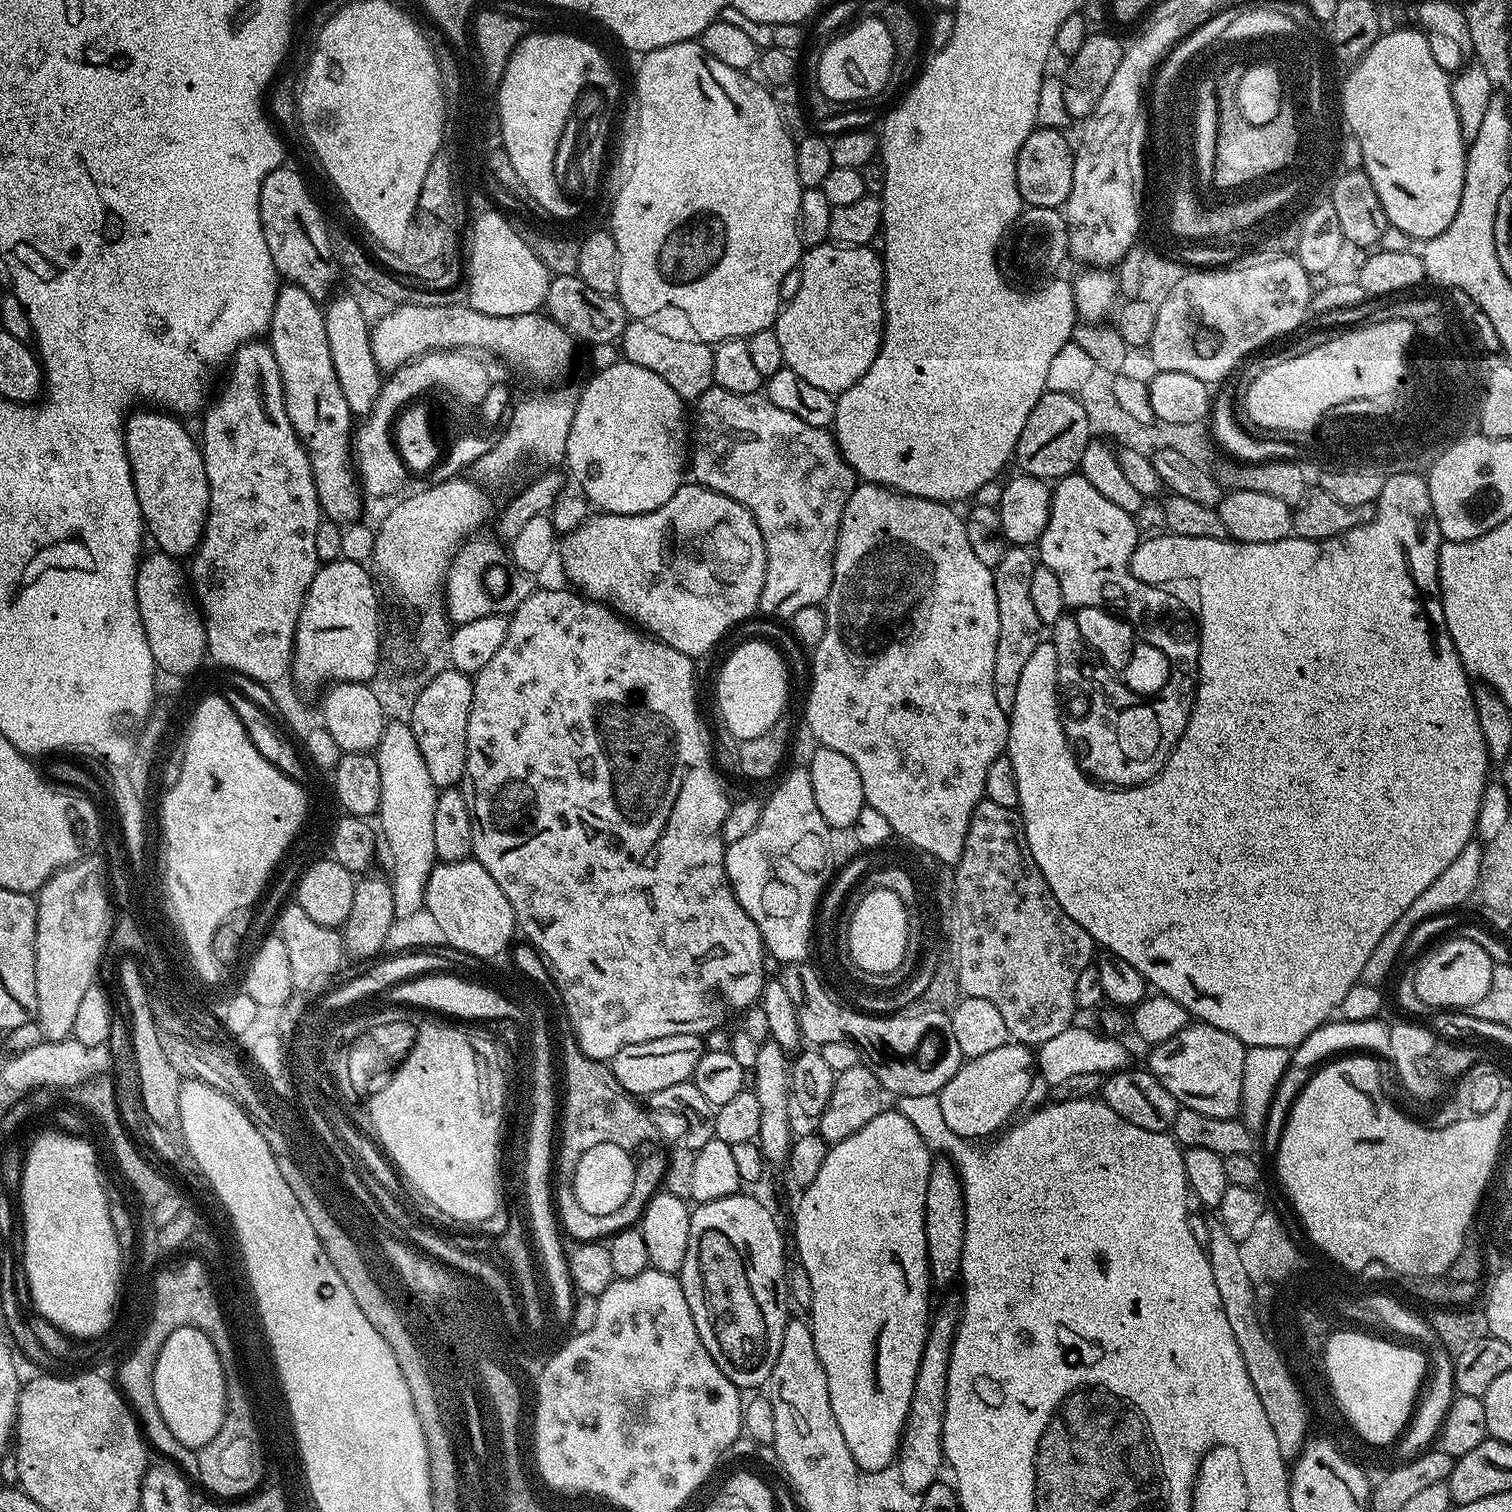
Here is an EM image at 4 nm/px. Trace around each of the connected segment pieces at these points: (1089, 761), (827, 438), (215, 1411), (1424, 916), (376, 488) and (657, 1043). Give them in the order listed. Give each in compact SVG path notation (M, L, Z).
M1088 692L1088 696L1092 696L1092 704L1084 708L1084 712L1088 712L1088 716L1084 716L1084 724L1070 725L1070 736L1074 741L1074 751L1080 767L1091 779L1114 788L1134 788L1137 784L1147 784L1156 779L1164 769L1164 763L1168 761L1173 748L1154 748L1146 758L1122 758L1126 752L1116 746L1116 738L1110 736L1112 730L1104 728L1108 720L1120 714L1120 700L1128 698L1128 702L1132 704L1130 698L1134 696L1134 692Z
M715 386L706 389L704 393L694 401L696 408L696 425L690 428L690 472L693 472L695 483L703 488L714 490L726 498L734 498L754 518L758 530L762 530L762 542L766 546L766 554L762 558L764 564L764 585L758 588L758 608L768 616L781 616L787 618L793 616L797 610L802 610L802 606L823 605L828 599L828 591L832 585L832 559L836 553L836 539L839 534L839 526L842 522L843 511L846 510L847 500L852 491L858 485L858 477L852 468L844 460L844 455L836 444L835 435L829 429L810 426L810 422L802 422L802 418L797 418L794 414L774 406L766 394L755 392L754 394L730 394L726 390Z
M183 1328L174 1330L170 1338L162 1346L156 1356L156 1365L152 1375L152 1393L156 1399L158 1410L162 1410L162 1418L166 1418L166 1426L174 1433L174 1438L186 1447L199 1450L203 1444L210 1442L224 1421L224 1405L226 1403L226 1375L224 1376L225 1361L216 1352L210 1337L202 1328Z
M1479 843L1467 844L1462 854L1458 854L1458 858L1454 858L1454 862L1450 862L1450 866L1446 866L1446 870L1442 870L1442 874L1438 874L1438 878L1434 878L1434 882L1430 882L1430 886L1426 886L1422 894L1418 894L1418 898L1414 898L1414 903L1406 909L1406 914L1402 914L1402 918L1398 918L1398 922L1394 922L1394 926L1390 926L1390 930L1382 934L1378 946L1374 946L1374 954L1370 954L1370 959L1366 961L1366 966L1360 975L1363 983L1383 985L1382 982L1391 974L1392 967L1395 966L1396 959L1399 958L1400 951L1404 948L1404 943L1411 938L1412 931L1423 920L1428 920L1431 916L1440 916L1443 912L1452 912L1459 904L1466 903L1470 898L1473 899L1479 886L1483 856L1484 853Z
M445 350L426 352L395 369L389 375L392 377L388 376L383 381L373 408L359 421L354 432L354 460L358 465L358 480L363 491L372 496L392 496L406 483L406 477L400 473L400 464L396 464L396 456L392 456L392 448L388 448L388 420L392 420L392 412L396 412L408 396L416 396L420 388L437 384L452 392L457 402L464 400L464 404L483 405L488 400L484 384L488 384L488 371L493 366L487 355L475 350Z
M674 1034L670 1038L654 1038L650 1042L638 1042L634 1046L626 1046L622 1050L618 1050L618 1054L610 1061L610 1067L614 1078L618 1078L620 1085L631 1096L647 1098L658 1094L658 1090L666 1090L666 1086L678 1086L678 1082L691 1080L698 1062L705 1054L706 1045L703 1044L704 1042L701 1037L694 1034Z

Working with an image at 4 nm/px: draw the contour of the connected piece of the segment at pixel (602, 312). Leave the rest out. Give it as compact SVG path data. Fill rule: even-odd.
M553 275L548 282L546 298L543 307L546 314L562 330L571 334L573 340L583 342L588 346L594 344L612 344L619 341L620 335L624 332L624 327L628 325L629 314L622 306L622 302L616 296L598 294L598 290L593 290L591 286L586 286L582 278L577 275L557 276Z

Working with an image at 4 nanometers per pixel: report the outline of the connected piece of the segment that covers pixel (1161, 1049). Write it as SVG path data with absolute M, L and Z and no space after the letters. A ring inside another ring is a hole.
M1190 1022L1178 1034L1174 1034L1174 1038L1166 1038L1166 1042L1151 1045L1148 1056L1147 1071L1154 1074L1154 1078L1158 1078L1158 1082L1162 1082L1162 1086L1166 1086L1166 1090L1170 1090L1170 1094L1174 1094L1174 1098L1180 1105L1190 1110L1198 1110L1198 1114L1210 1114L1210 1118L1236 1118L1241 1115L1242 1092L1242 1070L1246 1066L1246 1046L1238 1038L1234 1038L1234 1034L1226 1034L1226 1030L1218 1030L1218 1026L1210 1026L1209 1024L1201 1024L1199 1022Z

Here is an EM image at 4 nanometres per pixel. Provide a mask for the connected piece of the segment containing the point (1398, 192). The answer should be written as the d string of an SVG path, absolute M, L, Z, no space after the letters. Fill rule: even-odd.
M1401 26L1381 34L1368 53L1353 63L1348 87L1342 91L1342 115L1347 131L1356 138L1363 170L1374 182L1374 190L1378 190L1378 202L1382 202L1389 225L1402 230L1413 241L1427 242L1442 234L1454 222L1454 214L1458 214L1466 170L1466 143L1451 97L1450 73L1435 62L1424 33L1412 28Z

